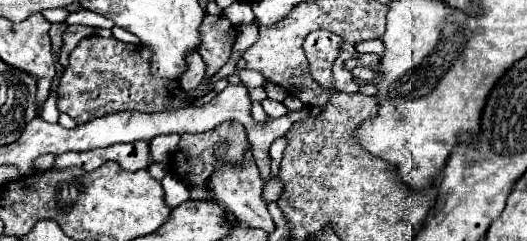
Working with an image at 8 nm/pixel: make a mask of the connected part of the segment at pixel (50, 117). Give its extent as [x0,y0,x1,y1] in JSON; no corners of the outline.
[41,87,59,121]

